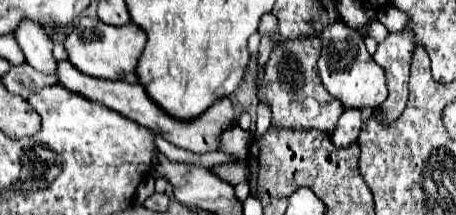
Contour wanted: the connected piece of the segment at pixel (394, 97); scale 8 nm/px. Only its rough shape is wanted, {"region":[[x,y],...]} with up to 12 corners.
{"region":[[412,30],[390,32],[374,60],[386,70],[388,98],[380,106],[394,120],[408,100]]}

